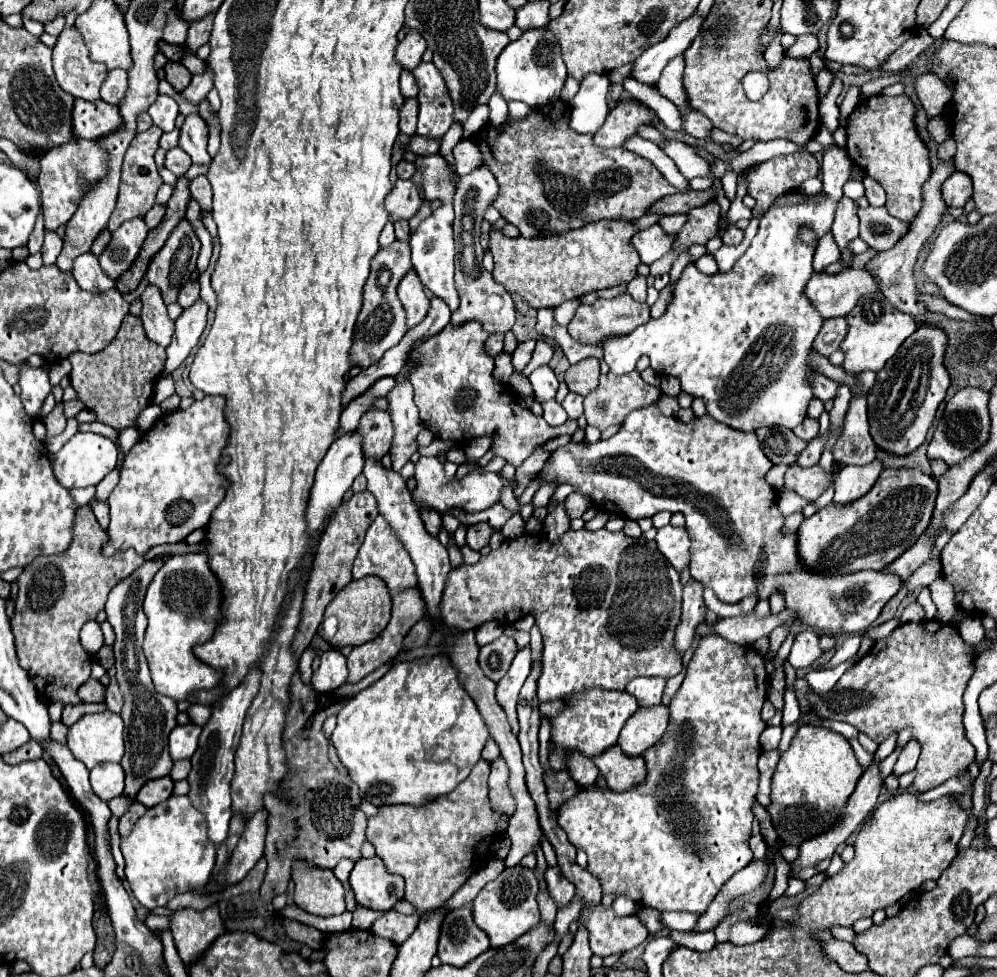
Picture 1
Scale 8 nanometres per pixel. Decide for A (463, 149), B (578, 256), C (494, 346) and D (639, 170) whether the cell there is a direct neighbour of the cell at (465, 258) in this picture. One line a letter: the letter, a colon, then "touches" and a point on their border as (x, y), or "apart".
A: touches (470, 172)
B: touches (502, 285)
C: touches (498, 332)
D: touches (494, 179)

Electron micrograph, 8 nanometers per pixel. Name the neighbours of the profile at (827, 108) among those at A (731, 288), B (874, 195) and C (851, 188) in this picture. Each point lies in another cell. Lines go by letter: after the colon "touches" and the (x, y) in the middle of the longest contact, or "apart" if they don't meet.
A: touches (826, 127)
B: apart
C: apart

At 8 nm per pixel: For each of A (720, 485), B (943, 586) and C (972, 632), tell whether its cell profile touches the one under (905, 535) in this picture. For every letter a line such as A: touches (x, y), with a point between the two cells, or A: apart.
A: touches (825, 574)
B: apart
C: apart

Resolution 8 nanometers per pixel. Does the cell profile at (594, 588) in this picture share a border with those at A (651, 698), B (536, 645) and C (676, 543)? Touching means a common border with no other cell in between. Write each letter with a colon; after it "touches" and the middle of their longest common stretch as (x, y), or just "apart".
A: touches (644, 676)
B: touches (542, 640)
C: touches (665, 557)

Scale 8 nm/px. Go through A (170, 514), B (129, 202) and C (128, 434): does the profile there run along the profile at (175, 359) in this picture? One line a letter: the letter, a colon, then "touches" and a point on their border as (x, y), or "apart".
A: apart
B: apart
C: apart

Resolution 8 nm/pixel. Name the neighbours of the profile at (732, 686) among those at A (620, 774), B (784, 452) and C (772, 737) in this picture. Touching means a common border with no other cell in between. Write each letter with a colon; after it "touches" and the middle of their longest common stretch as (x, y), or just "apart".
A: touches (635, 787)
B: apart
C: touches (759, 738)

